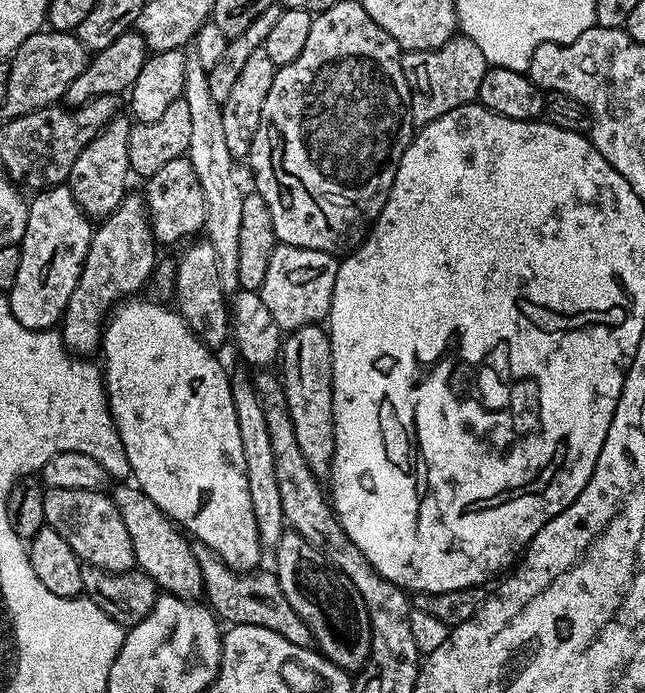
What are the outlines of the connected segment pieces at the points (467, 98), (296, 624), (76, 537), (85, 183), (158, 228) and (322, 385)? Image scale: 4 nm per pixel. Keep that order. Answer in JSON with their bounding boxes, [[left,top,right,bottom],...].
[[400,34,490,126],[192,542,313,647],[44,489,136,572],[66,114,133,218],[142,155,206,245],[278,324,334,482]]

